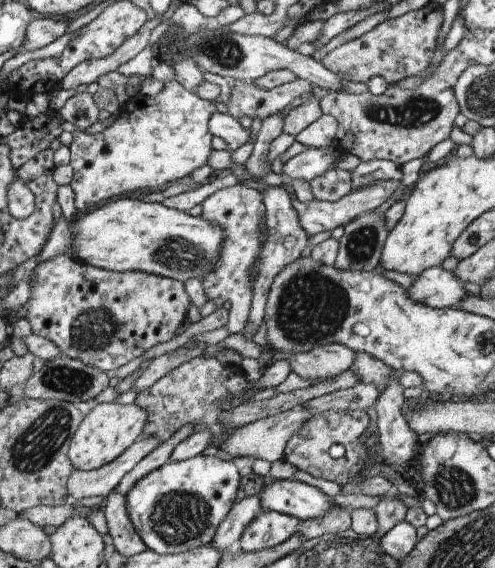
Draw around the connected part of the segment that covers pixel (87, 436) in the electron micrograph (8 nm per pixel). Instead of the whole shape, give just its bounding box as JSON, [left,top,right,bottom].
[68,401,148,471]

